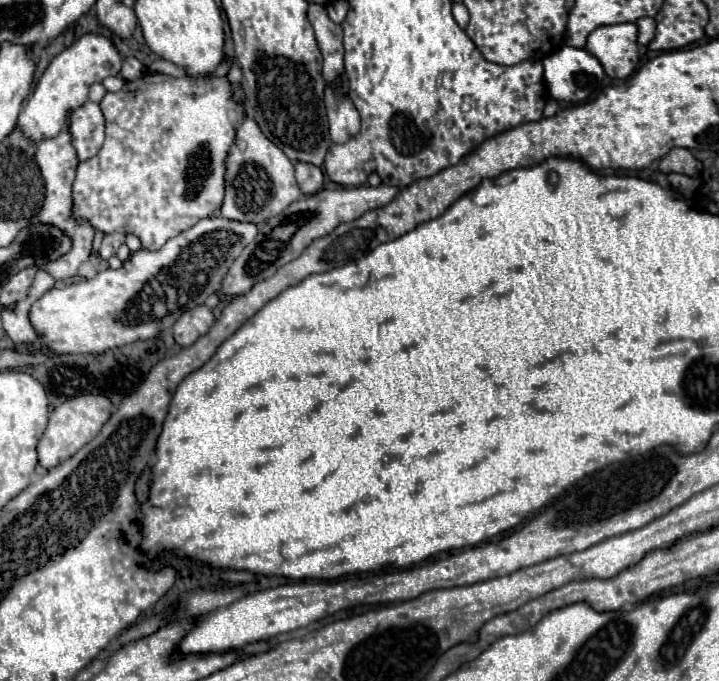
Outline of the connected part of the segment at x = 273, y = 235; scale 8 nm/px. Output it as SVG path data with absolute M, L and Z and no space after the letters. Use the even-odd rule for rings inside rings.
M380 184L378 188L372 186L360 186L360 188L340 188L340 190L320 190L314 196L306 196L298 202L292 202L280 216L274 216L266 224L260 226L258 236L244 248L244 252L232 262L232 268L228 268L220 292L212 294L208 298L208 306L214 308L220 298L224 296L240 296L248 292L256 282L270 278L280 266L296 260L302 250L312 244L312 240L318 240L326 234L330 234L338 224L352 222L360 218L368 210L376 210L386 206L394 196L398 188Z

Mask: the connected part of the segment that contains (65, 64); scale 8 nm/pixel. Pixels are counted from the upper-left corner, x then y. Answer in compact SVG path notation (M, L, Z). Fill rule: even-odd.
M84 34L78 42L74 42L70 48L62 50L46 68L46 72L40 76L32 96L22 106L22 112L18 116L18 128L32 140L32 144L54 138L62 126L68 122L68 112L76 110L80 104L88 100L88 88L92 82L102 82L106 76L118 76L122 66L122 58L114 44L100 36L100 34Z

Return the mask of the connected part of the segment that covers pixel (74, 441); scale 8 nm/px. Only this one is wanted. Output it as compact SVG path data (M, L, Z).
M94 394L70 398L64 404L60 404L58 408L54 408L50 414L50 422L36 448L40 466L50 470L50 468L62 464L64 460L68 460L68 456L74 456L84 444L88 444L88 440L92 440L96 436L96 432L100 432L100 428L110 418L112 410L114 410L114 406L106 396L94 396Z

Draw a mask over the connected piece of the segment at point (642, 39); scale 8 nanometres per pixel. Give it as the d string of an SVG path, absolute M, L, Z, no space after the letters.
M640 18L636 24L638 24L638 42L642 46L648 46L654 38L654 32L656 32L654 18Z

